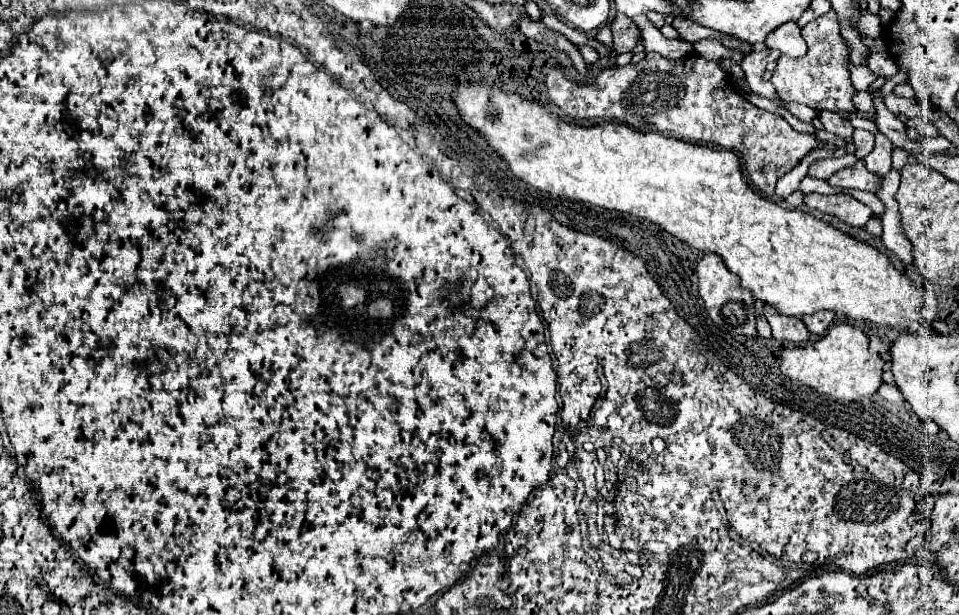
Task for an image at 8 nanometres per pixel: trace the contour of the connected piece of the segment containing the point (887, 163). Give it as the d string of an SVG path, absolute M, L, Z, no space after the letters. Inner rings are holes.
M877 132L875 134L875 148L869 156L865 156L865 164L870 172L885 176L891 170L891 150L893 146L887 146L887 136Z

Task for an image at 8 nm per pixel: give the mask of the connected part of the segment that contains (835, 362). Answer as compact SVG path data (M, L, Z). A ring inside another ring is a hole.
M847 324L831 326L815 344L807 342L805 346L783 350L781 354L781 372L787 378L847 402L859 402L861 398L873 396L883 384L883 366L885 360L869 350L869 338L859 328Z

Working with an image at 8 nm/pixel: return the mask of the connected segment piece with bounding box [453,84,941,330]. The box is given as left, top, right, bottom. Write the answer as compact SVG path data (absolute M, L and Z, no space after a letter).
M463 84L453 90L453 98L463 122L489 140L517 178L553 196L583 200L645 218L697 250L719 254L727 270L739 276L743 288L749 288L757 300L775 306L781 314L805 316L831 310L853 320L869 320L907 330L909 322L929 324L941 312L937 296L931 290L921 292L903 272L893 270L891 260L871 244L859 242L809 212L787 210L757 196L743 178L741 160L731 150L693 146L657 132L643 134L617 122L601 122L597 126L567 124L517 94L505 94L481 84Z

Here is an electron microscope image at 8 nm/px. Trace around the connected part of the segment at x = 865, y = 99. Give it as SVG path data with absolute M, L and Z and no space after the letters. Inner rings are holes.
M866 91L857 92L853 96L853 103L856 108L856 113L875 113L874 104L870 94Z

